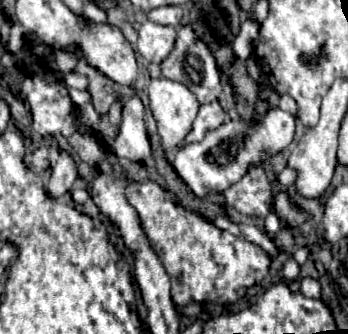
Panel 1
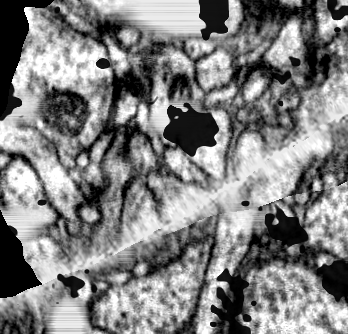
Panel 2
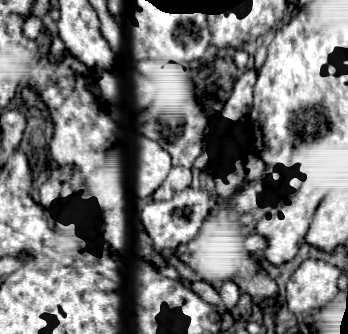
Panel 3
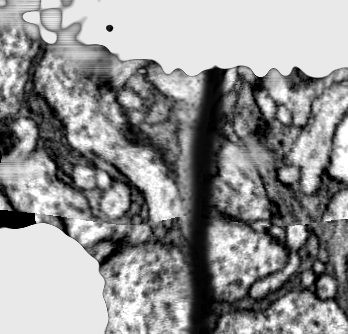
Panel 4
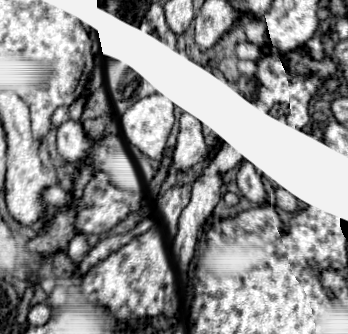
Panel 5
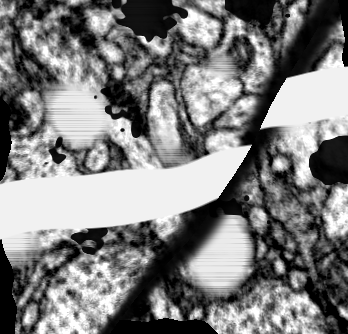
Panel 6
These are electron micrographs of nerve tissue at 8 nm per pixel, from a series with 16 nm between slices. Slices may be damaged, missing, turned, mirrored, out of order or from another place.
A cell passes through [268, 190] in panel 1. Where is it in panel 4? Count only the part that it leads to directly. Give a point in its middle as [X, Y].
[242, 194]

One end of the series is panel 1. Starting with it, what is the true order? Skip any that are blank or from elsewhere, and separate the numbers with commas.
1, 5, 3, 6, 4, 2

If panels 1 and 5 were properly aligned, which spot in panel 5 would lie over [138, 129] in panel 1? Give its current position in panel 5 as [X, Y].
[186, 139]

